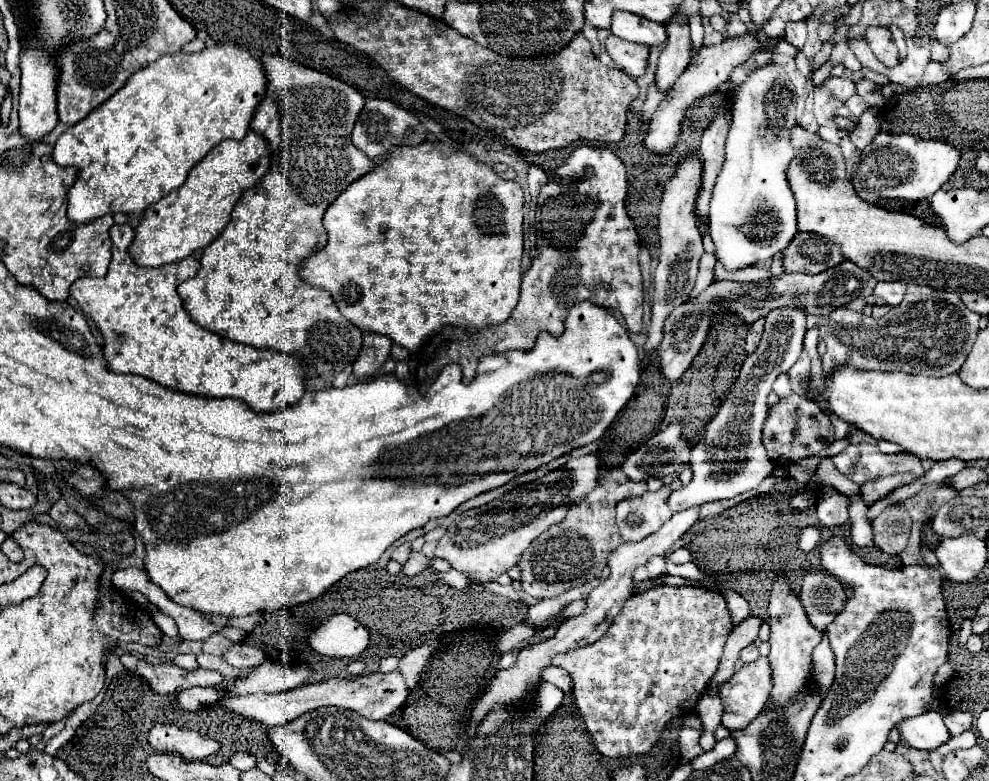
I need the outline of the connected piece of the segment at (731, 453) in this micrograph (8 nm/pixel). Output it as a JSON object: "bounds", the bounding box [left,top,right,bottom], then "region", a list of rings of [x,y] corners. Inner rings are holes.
{"bounds":[670,307,806,511],"region":[[[782,307],[766,317],[766,327],[762,341],[754,353],[746,357],[730,393],[724,397],[718,413],[708,421],[700,441],[694,443],[690,451],[692,463],[692,483],[672,491],[670,507],[672,511],[684,511],[692,505],[702,505],[708,501],[732,499],[758,487],[766,477],[772,475],[776,463],[768,457],[762,443],[762,429],[768,417],[768,393],[778,375],[788,373],[788,369],[798,361],[802,353],[802,343],[806,335],[806,315],[794,307]]]}

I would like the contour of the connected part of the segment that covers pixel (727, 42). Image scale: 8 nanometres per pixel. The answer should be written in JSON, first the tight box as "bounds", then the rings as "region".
{"bounds":[646,33,782,153],"region":[[[742,33],[742,35],[736,35],[736,37],[728,37],[724,39],[720,45],[712,45],[712,47],[704,47],[700,51],[700,55],[696,57],[696,61],[692,61],[688,65],[688,69],[678,77],[678,81],[674,83],[674,87],[668,91],[668,95],[664,97],[664,101],[658,105],[656,113],[652,115],[650,119],[650,131],[646,133],[646,149],[654,151],[654,153],[666,153],[670,151],[678,137],[680,137],[680,127],[682,127],[682,121],[686,117],[686,111],[688,107],[692,107],[698,99],[702,99],[704,95],[710,95],[712,91],[716,91],[716,87],[724,81],[728,81],[732,69],[740,63],[744,63],[752,53],[756,51],[766,51],[766,49],[772,49],[776,47],[778,43],[782,41],[780,39],[768,39],[766,43],[760,41],[756,35],[748,35],[748,33]]]}

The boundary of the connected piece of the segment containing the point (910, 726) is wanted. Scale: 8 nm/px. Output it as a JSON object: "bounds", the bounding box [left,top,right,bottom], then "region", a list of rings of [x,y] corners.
{"bounds":[898,711,952,751],"region":[[[928,711],[918,717],[904,719],[898,725],[898,729],[900,729],[900,737],[906,739],[908,747],[924,749],[924,751],[934,751],[952,737],[944,725],[940,711]]]}

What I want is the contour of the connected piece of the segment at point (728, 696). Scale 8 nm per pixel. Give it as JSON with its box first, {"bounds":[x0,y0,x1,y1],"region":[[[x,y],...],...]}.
{"bounds":[720,657,772,731],"region":[[[760,657],[740,667],[734,677],[720,689],[724,703],[722,727],[742,731],[764,709],[772,691],[770,661]]]}

